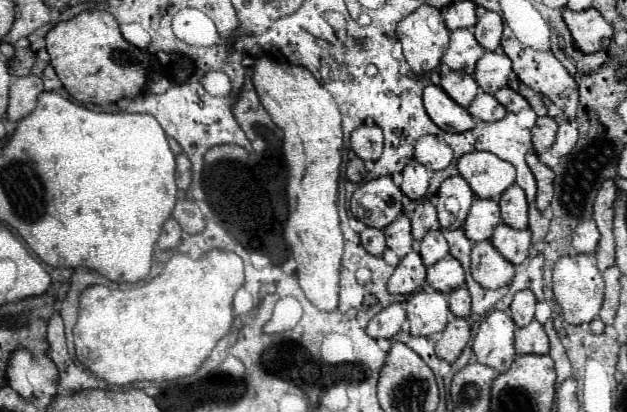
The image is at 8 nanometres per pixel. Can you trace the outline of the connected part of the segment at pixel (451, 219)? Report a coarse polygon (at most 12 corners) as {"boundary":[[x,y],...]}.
{"boundary":[[448,177],[436,209],[444,229],[460,229],[476,195],[464,177]]}

